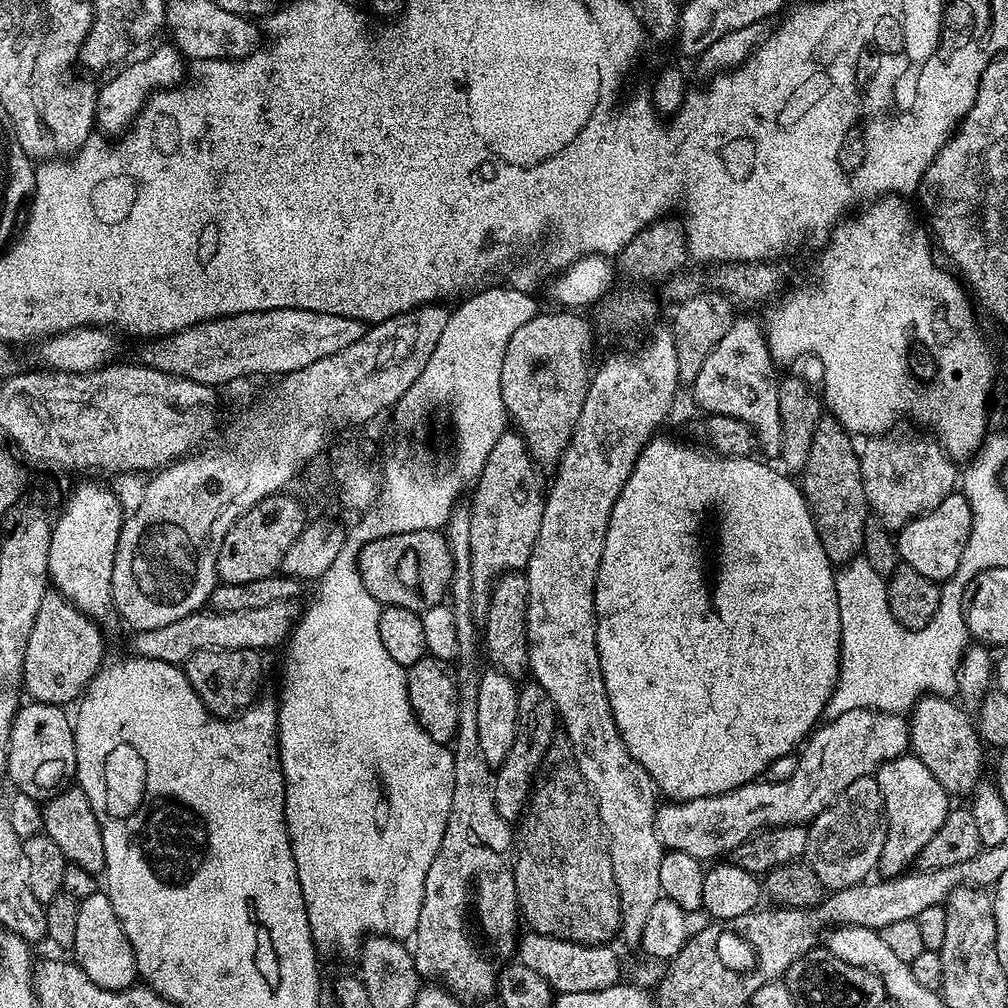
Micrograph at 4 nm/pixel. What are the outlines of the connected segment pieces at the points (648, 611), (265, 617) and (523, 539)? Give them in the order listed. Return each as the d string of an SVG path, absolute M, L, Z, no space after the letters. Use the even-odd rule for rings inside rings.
M653 438L645 444L640 456L636 459L636 465L630 470L630 476L626 478L626 484L618 494L614 502L614 510L610 514L610 522L606 530L606 540L602 546L602 562L598 566L598 578L596 579L596 645L598 646L598 658L602 666L602 678L606 686L606 694L610 702L610 710L614 714L614 722L620 731L622 742L626 742L626 750L634 759L652 775L652 780L661 793L664 792L669 801L693 800L703 796L721 796L724 792L733 792L735 788L743 784L759 781L765 775L764 772L775 760L783 758L787 752L795 753L807 741L810 733L821 723L828 707L828 700L836 689L836 679L840 673L840 619L838 618L838 590L836 589L836 572L834 565L826 558L826 550L822 550L822 542L818 538L818 530L812 521L812 515L808 509L808 503L804 501L804 494L799 483L796 484L779 467L767 468L764 464L755 464L755 459L730 460L723 456L707 454L703 456L676 440L660 440Z
M283 600L270 606L261 606L259 610L191 612L186 618L178 618L178 622L170 622L170 626L158 626L158 630L136 632L136 641L133 642L131 651L135 655L145 656L147 660L180 666L193 654L202 650L265 650L264 648L272 648L278 643L281 645L288 638L290 625L298 616L296 606L295 603Z
M506 430L498 442L494 445L494 450L490 450L490 458L486 458L486 462L482 466L479 476L474 481L476 489L472 492L472 504L468 508L470 514L470 578L472 579L472 614L473 617L483 618L488 609L488 594L492 590L493 584L500 579L501 576L507 576L515 573L517 570L524 570L528 567L528 559L530 558L530 550L534 548L534 542L538 538L538 526L542 526L542 510L544 509L545 493L542 491L542 484L540 488L540 480L536 477L538 471L537 465L534 463L532 456L528 453L523 438L519 432L515 430Z

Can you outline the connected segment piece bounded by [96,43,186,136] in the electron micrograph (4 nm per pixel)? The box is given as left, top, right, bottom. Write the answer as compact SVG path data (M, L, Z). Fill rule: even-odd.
M168 44L154 49L148 56L136 62L127 63L124 66L126 68L121 67L118 70L121 71L114 78L99 87L96 97L96 124L99 129L102 128L100 130L103 133L114 134L113 136L123 133L128 127L131 127L132 122L152 93L175 87L185 79L185 59L175 45Z

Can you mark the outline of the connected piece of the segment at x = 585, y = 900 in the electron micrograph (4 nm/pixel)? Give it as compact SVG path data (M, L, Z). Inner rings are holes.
M554 738L550 742L533 783L528 807L515 825L512 873L522 920L531 931L584 945L607 945L615 936L617 939L622 917L614 866L608 853L608 835L604 833L594 794L582 770L578 770L574 750L566 738Z

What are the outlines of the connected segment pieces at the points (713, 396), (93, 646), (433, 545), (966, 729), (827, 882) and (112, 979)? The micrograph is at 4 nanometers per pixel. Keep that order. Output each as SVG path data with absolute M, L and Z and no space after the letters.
M744 316L733 319L730 330L718 341L718 346L710 350L698 378L691 381L692 396L704 414L723 414L733 416L750 428L759 451L772 458L779 457L782 442L782 422L778 418L777 365L768 349L768 340L759 323Z
M47 592L38 606L30 642L26 642L23 691L38 704L68 706L71 700L79 701L105 663L103 634L101 625L77 610L62 593Z
M413 528L407 532L400 532L397 536L378 538L370 542L356 560L362 582L366 590L381 606L402 606L406 610L424 612L430 606L441 603L445 599L452 583L452 555L448 540L443 531L431 528L418 530Z
M929 696L916 702L915 708L910 712L910 730L909 738L911 740L911 755L917 756L923 764L930 770L930 774L934 774L934 778L938 778L938 782L953 797L960 796L963 792L972 794L976 785L982 780L980 771L984 768L984 751L985 745L980 739L977 725L968 716L969 713L955 699L946 696Z
M875 775L860 777L822 814L807 825L808 850L806 862L822 878L825 889L849 888L865 883L871 872L877 871L882 846L888 833L888 819L884 816L884 799Z
M98 890L90 894L90 898L80 901L78 926L74 930L74 946L71 951L74 953L75 963L79 964L86 978L94 982L94 986L102 986L111 992L121 992L137 983L134 950L118 922L118 914L114 914L114 906L110 906L107 892L103 890Z

